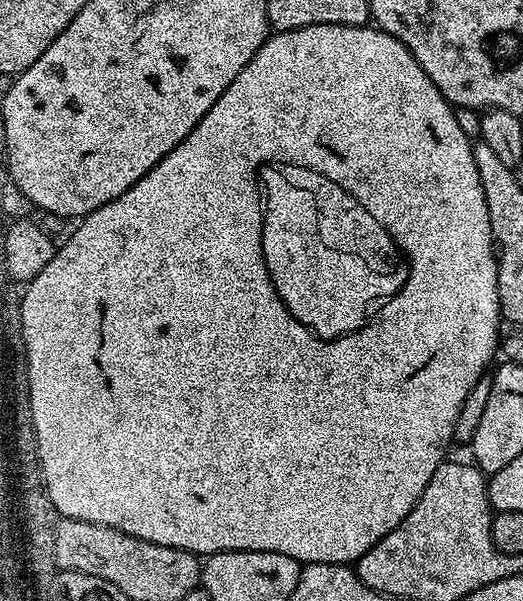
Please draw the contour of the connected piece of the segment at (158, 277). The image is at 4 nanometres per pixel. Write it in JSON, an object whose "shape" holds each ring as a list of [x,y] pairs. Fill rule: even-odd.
{"shape":[[[311,24],[311,25],[310,25],[310,26],[308,26],[308,27],[307,27],[307,28],[295,28],[295,29],[294,29],[294,30],[279,30],[279,31],[276,31],[276,32],[273,32],[273,33],[270,33],[270,35],[269,35],[269,37],[268,37],[268,38],[266,38],[266,39],[265,39],[265,43],[263,43],[263,45],[262,45],[262,46],[261,46],[261,47],[260,47],[260,48],[259,48],[259,52],[255,52],[255,56],[251,56],[251,60],[250,60],[250,61],[249,61],[249,63],[248,63],[248,64],[247,64],[247,68],[243,68],[243,72],[239,72],[239,76],[235,76],[235,80],[231,80],[231,88],[227,88],[227,92],[223,92],[223,96],[219,96],[219,100],[215,100],[215,104],[211,104],[211,108],[210,108],[210,109],[209,109],[209,111],[208,111],[208,112],[207,112],[207,116],[203,116],[203,120],[199,120],[199,124],[195,124],[195,128],[194,128],[194,129],[193,129],[193,131],[192,131],[192,132],[190,132],[190,133],[189,133],[189,134],[188,134],[188,135],[187,135],[187,137],[186,137],[186,138],[185,138],[185,139],[183,139],[183,140],[182,140],[182,141],[181,141],[181,143],[179,143],[179,144],[178,144],[178,146],[176,146],[176,147],[175,147],[175,148],[171,148],[171,152],[167,152],[167,156],[163,156],[163,157],[162,157],[162,158],[161,158],[161,159],[160,159],[160,160],[159,160],[159,164],[155,164],[155,168],[151,168],[151,172],[147,172],[147,173],[146,173],[146,174],[144,174],[144,175],[143,175],[143,176],[142,176],[142,177],[141,177],[141,179],[140,179],[140,180],[138,180],[138,182],[136,182],[136,183],[135,183],[135,184],[131,184],[131,188],[127,188],[127,192],[123,192],[123,196],[119,196],[119,197],[118,197],[118,198],[116,198],[116,199],[115,199],[115,200],[111,200],[111,201],[110,201],[110,202],[108,202],[108,203],[107,203],[107,204],[103,204],[103,208],[95,208],[95,212],[91,212],[91,213],[90,213],[90,214],[87,214],[87,215],[85,215],[85,217],[84,217],[84,218],[82,218],[82,219],[80,219],[80,221],[78,221],[78,222],[77,222],[77,223],[76,223],[76,225],[74,225],[74,227],[73,227],[73,235],[72,235],[72,236],[71,236],[71,237],[69,237],[69,239],[67,239],[67,241],[65,241],[65,242],[63,242],[63,243],[60,243],[60,245],[58,245],[58,246],[57,246],[57,247],[56,247],[56,250],[55,250],[55,253],[54,253],[54,255],[53,255],[53,261],[52,261],[52,262],[49,262],[49,263],[48,263],[48,264],[47,264],[47,268],[43,268],[43,272],[39,272],[39,276],[35,276],[35,277],[34,277],[34,278],[33,278],[33,279],[32,279],[32,280],[31,280],[31,281],[30,281],[30,282],[28,282],[28,283],[27,283],[27,288],[26,288],[26,295],[25,295],[25,296],[24,296],[24,298],[23,298],[23,302],[22,302],[22,340],[23,340],[23,342],[24,342],[24,351],[23,351],[23,353],[24,353],[24,354],[25,354],[25,356],[26,356],[26,364],[27,364],[27,367],[28,367],[28,370],[29,370],[29,391],[28,391],[28,400],[29,400],[29,412],[30,412],[30,416],[31,416],[31,418],[32,418],[32,428],[33,428],[33,431],[34,431],[34,433],[35,433],[35,434],[36,434],[36,438],[37,438],[37,448],[38,448],[38,457],[39,457],[39,458],[40,458],[40,467],[41,467],[41,476],[42,476],[42,477],[44,477],[44,478],[45,478],[45,482],[46,482],[46,488],[47,488],[47,492],[49,492],[49,493],[50,493],[50,496],[51,496],[51,500],[53,500],[53,501],[54,501],[54,504],[55,504],[55,508],[57,508],[57,509],[58,509],[58,512],[59,512],[59,514],[60,514],[60,517],[62,517],[62,518],[78,518],[78,519],[79,519],[79,520],[87,520],[87,521],[88,521],[88,522],[94,522],[94,523],[95,523],[95,524],[103,524],[103,525],[104,525],[104,526],[110,526],[110,527],[111,527],[111,528],[119,528],[119,529],[120,529],[120,530],[122,530],[122,531],[123,531],[123,532],[127,532],[127,533],[128,533],[128,534],[130,534],[130,535],[131,535],[131,536],[135,536],[135,537],[136,537],[136,538],[138,538],[138,539],[139,539],[139,540],[147,540],[147,541],[148,541],[148,542],[150,542],[150,543],[151,543],[151,544],[163,544],[163,545],[164,545],[164,546],[166,546],[166,547],[167,547],[167,548],[179,548],[179,549],[180,549],[180,550],[186,550],[186,551],[187,551],[187,552],[191,552],[191,553],[192,553],[192,554],[195,554],[195,555],[198,555],[198,556],[208,556],[208,555],[211,555],[211,554],[218,554],[218,553],[219,553],[219,552],[227,552],[227,551],[228,551],[228,550],[258,550],[258,551],[259,551],[259,552],[279,552],[279,553],[280,553],[280,554],[282,554],[282,555],[283,555],[283,556],[291,556],[291,560],[295,560],[295,561],[296,561],[296,562],[300,562],[300,563],[302,563],[302,564],[308,564],[308,563],[310,563],[310,562],[322,562],[322,563],[323,563],[323,564],[335,564],[335,565],[336,565],[336,566],[340,566],[340,565],[342,565],[342,564],[353,564],[353,563],[356,563],[356,561],[357,561],[357,559],[359,559],[359,558],[361,558],[361,557],[362,557],[362,556],[364,556],[364,554],[366,554],[366,553],[367,553],[367,551],[368,551],[368,550],[370,550],[370,549],[371,549],[371,547],[373,547],[373,546],[374,546],[374,545],[375,545],[375,544],[379,544],[379,540],[383,540],[383,536],[387,536],[387,532],[391,532],[391,531],[392,531],[392,530],[394,530],[394,528],[395,528],[395,527],[397,527],[397,525],[398,525],[398,524],[400,524],[400,522],[402,522],[402,521],[403,521],[403,520],[404,520],[404,518],[406,518],[406,516],[408,516],[408,515],[409,515],[409,513],[410,513],[410,512],[411,512],[411,508],[415,508],[415,504],[416,504],[416,503],[417,503],[417,501],[418,501],[418,500],[419,500],[419,496],[423,496],[423,488],[427,488],[427,484],[428,484],[428,483],[429,483],[429,481],[430,481],[430,480],[431,480],[431,476],[435,476],[435,468],[439,468],[439,464],[440,464],[440,463],[441,463],[441,462],[443,462],[443,461],[446,461],[446,458],[447,458],[447,454],[445,454],[445,449],[447,449],[447,448],[448,448],[448,446],[451,446],[451,443],[452,443],[452,442],[453,442],[453,433],[454,433],[454,432],[455,432],[455,420],[459,420],[459,408],[463,408],[463,400],[467,400],[467,392],[471,392],[471,388],[475,388],[475,384],[476,384],[476,383],[477,383],[477,381],[479,381],[479,379],[481,379],[481,378],[483,378],[483,377],[486,377],[486,374],[487,374],[487,371],[488,371],[488,370],[489,370],[489,369],[490,369],[490,366],[489,366],[489,361],[491,361],[491,360],[492,360],[492,358],[493,358],[493,353],[495,353],[495,352],[496,352],[496,350],[497,350],[497,353],[498,353],[498,350],[499,350],[499,338],[498,338],[498,342],[497,342],[497,333],[499,333],[499,332],[500,332],[500,330],[501,330],[501,326],[502,326],[502,327],[503,327],[503,319],[502,319],[502,316],[501,316],[501,304],[500,304],[500,302],[499,302],[499,284],[498,284],[498,283],[497,283],[497,260],[498,260],[498,255],[497,255],[497,254],[496,254],[496,253],[495,253],[495,243],[494,243],[494,241],[493,241],[493,233],[492,233],[492,232],[491,232],[491,216],[487,216],[487,196],[483,196],[483,184],[481,184],[481,183],[480,183],[480,182],[479,182],[479,168],[475,168],[475,156],[474,156],[474,155],[473,155],[473,146],[472,146],[472,145],[471,145],[471,139],[469,139],[469,137],[467,137],[467,136],[466,136],[466,135],[465,135],[465,133],[464,133],[464,132],[463,132],[463,128],[459,128],[459,124],[458,124],[458,122],[457,122],[457,121],[455,121],[455,109],[454,109],[454,107],[453,107],[453,106],[452,106],[452,105],[451,105],[451,104],[450,104],[450,102],[449,102],[449,101],[447,101],[447,99],[446,99],[446,98],[445,98],[445,97],[443,97],[443,95],[441,95],[441,93],[440,93],[440,92],[439,92],[439,88],[438,88],[438,87],[437,87],[437,86],[436,86],[436,85],[435,85],[435,84],[434,84],[434,82],[433,82],[433,81],[432,81],[432,80],[431,80],[431,76],[427,76],[427,72],[423,72],[423,68],[419,68],[419,60],[415,60],[415,56],[411,56],[411,52],[410,52],[410,51],[409,51],[409,50],[408,50],[408,48],[407,48],[407,47],[406,47],[406,46],[404,46],[404,44],[403,44],[403,43],[402,43],[402,42],[400,42],[400,41],[399,41],[399,40],[395,40],[395,36],[391,36],[391,35],[390,35],[390,34],[388,34],[388,33],[387,33],[387,32],[383,32],[383,31],[382,31],[382,30],[379,30],[379,29],[376,29],[376,28],[374,28],[374,27],[373,27],[373,26],[372,26],[372,25],[369,25],[369,24],[366,24],[366,25],[363,25],[363,26],[344,26],[344,25],[343,25],[343,24]],[[265,158],[289,158],[289,162],[317,162],[317,166],[325,166],[325,168],[331,168],[331,170],[335,170],[335,172],[339,172],[339,178],[337,178],[337,182],[345,182],[345,186],[346,186],[346,187],[348,187],[348,188],[351,188],[351,190],[353,190],[353,194],[357,194],[357,198],[361,198],[361,202],[365,202],[365,206],[369,206],[369,210],[373,210],[373,214],[377,214],[377,218],[381,218],[381,222],[385,222],[385,226],[389,226],[389,230],[393,230],[393,234],[397,234],[397,238],[401,238],[401,242],[405,242],[405,250],[409,250],[409,254],[413,254],[413,278],[409,278],[409,286],[405,286],[405,294],[401,294],[401,298],[397,298],[397,302],[393,302],[393,306],[385,306],[385,314],[381,314],[381,318],[377,318],[377,322],[373,322],[373,326],[369,326],[369,330],[365,330],[365,334],[357,334],[357,338],[345,338],[345,342],[333,342],[333,346],[321,346],[321,342],[313,342],[313,338],[309,338],[309,334],[305,334],[305,330],[301,330],[301,321],[300,321],[300,320],[299,320],[299,319],[297,319],[297,318],[296,318],[296,316],[294,316],[294,314],[293,314],[293,313],[292,313],[292,312],[291,312],[291,311],[290,311],[290,310],[288,310],[288,308],[287,308],[287,307],[285,307],[285,304],[284,304],[284,302],[283,302],[283,300],[282,300],[282,299],[281,299],[281,298],[278,298],[278,296],[277,296],[277,288],[276,288],[276,284],[275,284],[275,283],[274,283],[274,282],[272,282],[272,280],[271,280],[271,276],[270,276],[270,275],[269,275],[269,269],[268,269],[268,268],[267,268],[267,264],[266,264],[266,263],[265,263],[265,259],[264,259],[264,258],[263,258],[263,257],[262,257],[262,251],[261,251],[261,247],[260,247],[260,246],[259,246],[259,242],[258,242],[258,240],[257,240],[257,190],[253,190],[253,166],[255,166],[255,162],[265,162]]]}

